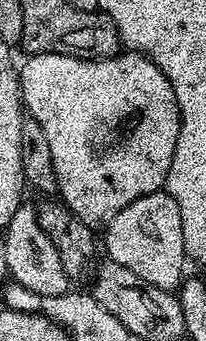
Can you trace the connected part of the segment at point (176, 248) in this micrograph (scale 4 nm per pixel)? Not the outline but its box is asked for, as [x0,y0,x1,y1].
[103,189,187,291]

